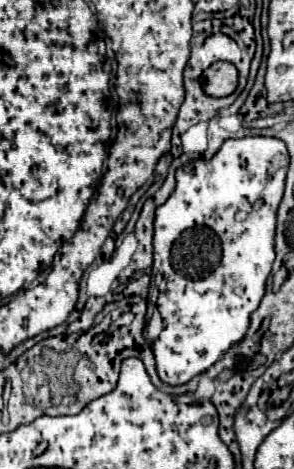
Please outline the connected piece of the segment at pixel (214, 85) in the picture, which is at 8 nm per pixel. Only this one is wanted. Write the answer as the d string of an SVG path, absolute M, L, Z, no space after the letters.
M215 61L203 71L203 91L211 97L227 97L237 89L237 69L227 61Z

